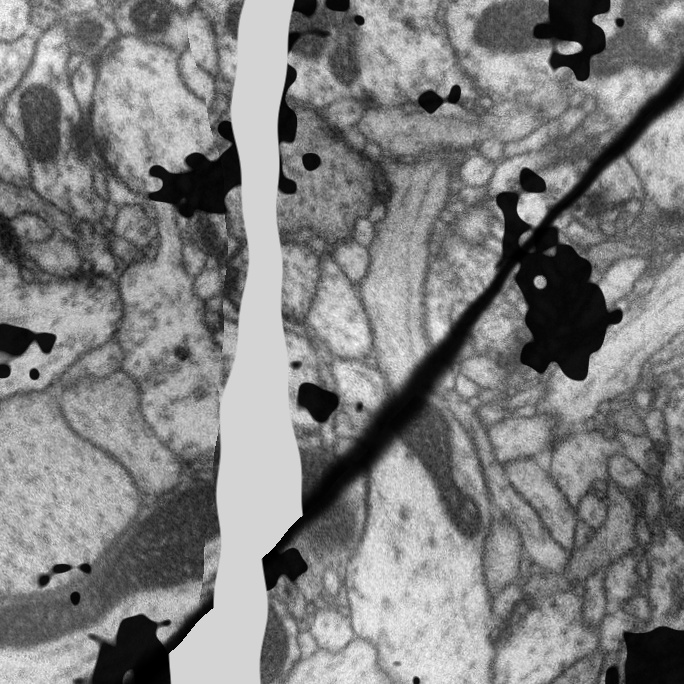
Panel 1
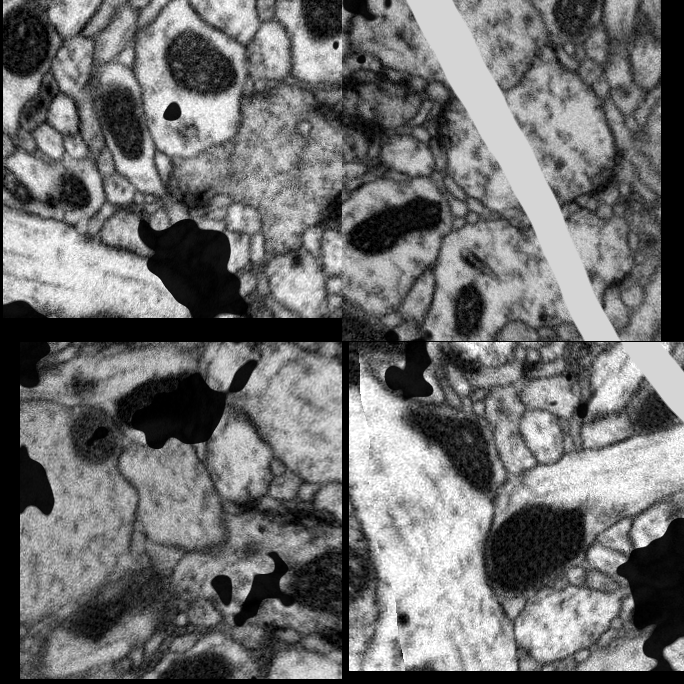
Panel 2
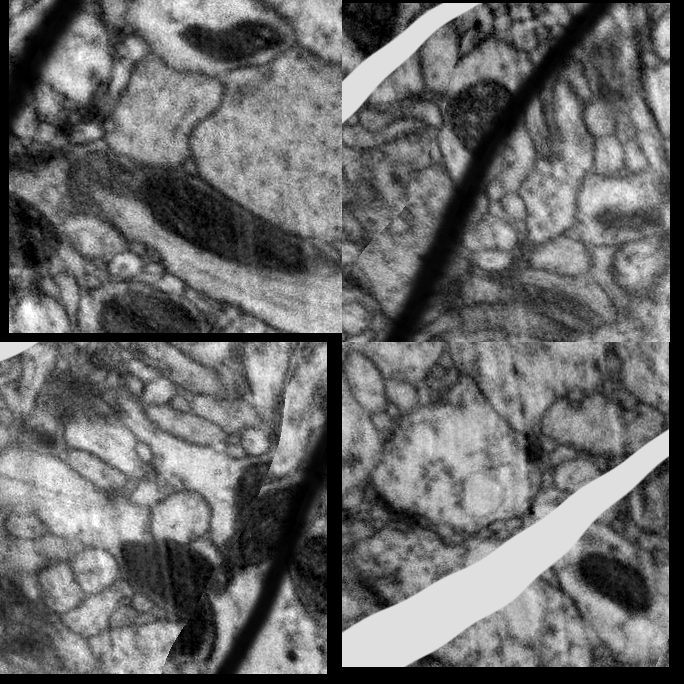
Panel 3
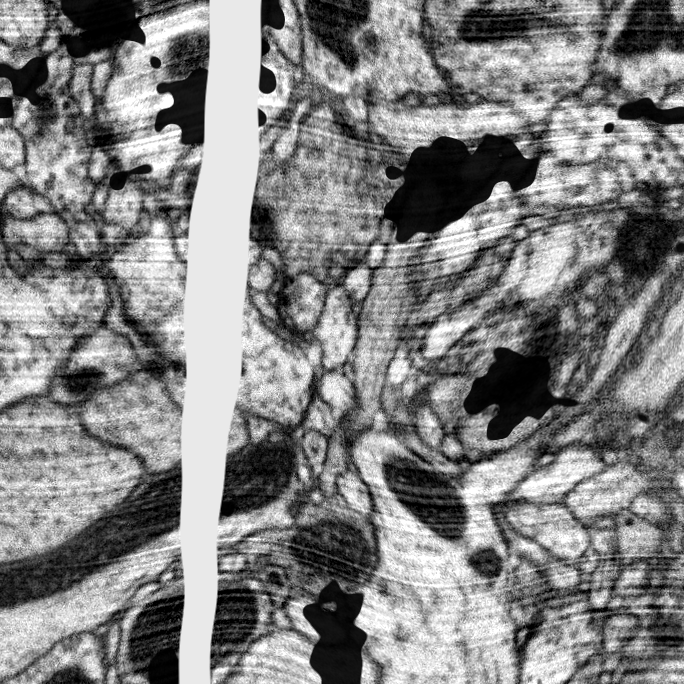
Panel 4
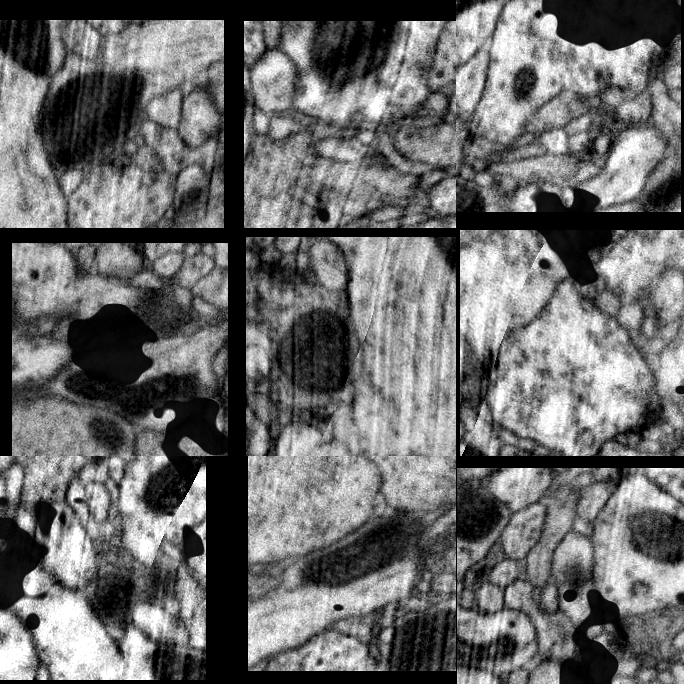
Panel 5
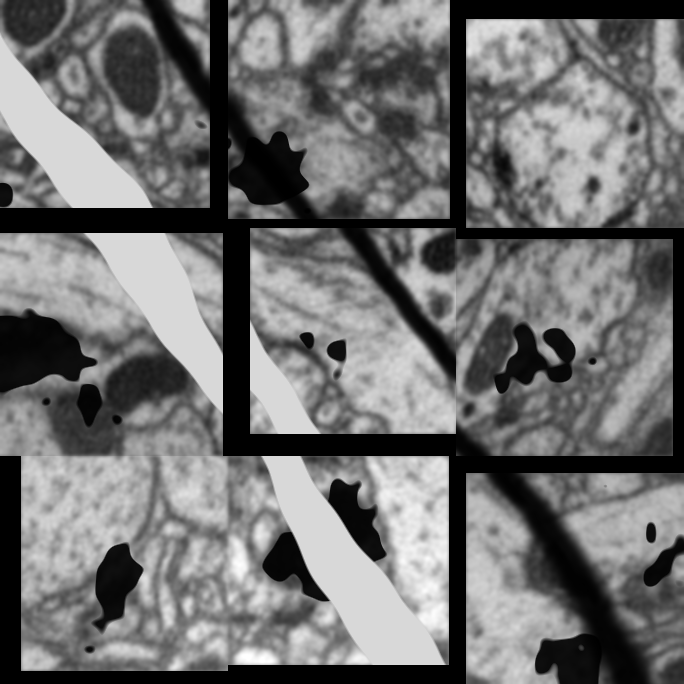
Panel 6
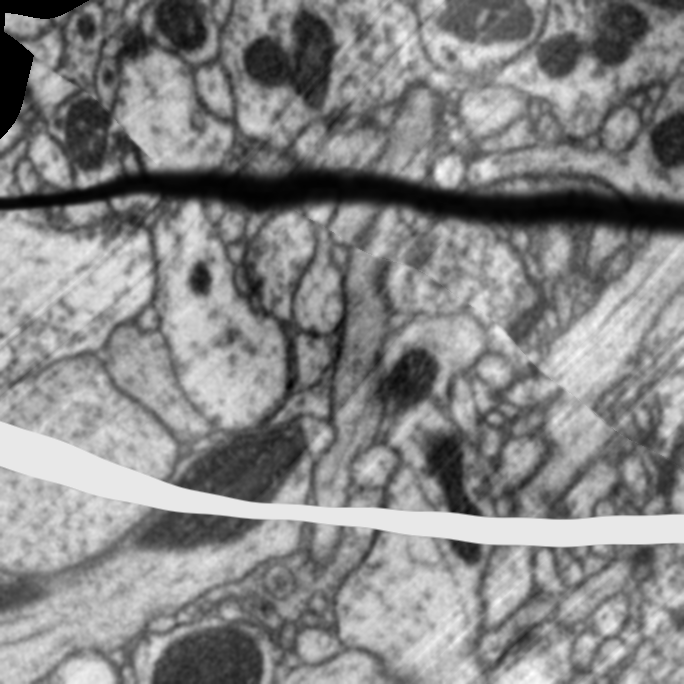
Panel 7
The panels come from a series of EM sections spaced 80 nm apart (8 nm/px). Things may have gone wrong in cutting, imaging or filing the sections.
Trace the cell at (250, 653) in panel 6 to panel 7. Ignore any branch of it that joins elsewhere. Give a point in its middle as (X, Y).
(316, 646)

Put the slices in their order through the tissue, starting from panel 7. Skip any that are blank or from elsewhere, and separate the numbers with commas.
7, 1, 4, 3, 5, 2, 6

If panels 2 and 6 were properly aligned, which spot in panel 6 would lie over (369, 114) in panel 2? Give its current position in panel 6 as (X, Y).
(393, 110)

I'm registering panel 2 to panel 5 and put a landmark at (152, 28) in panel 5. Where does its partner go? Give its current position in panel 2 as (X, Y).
(594, 461)

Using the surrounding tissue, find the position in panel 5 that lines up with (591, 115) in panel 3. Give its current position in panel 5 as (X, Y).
(501, 570)

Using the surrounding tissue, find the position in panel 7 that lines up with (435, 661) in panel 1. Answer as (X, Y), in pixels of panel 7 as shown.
(439, 677)

